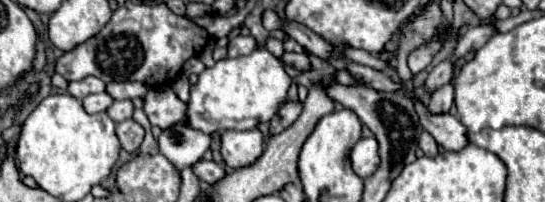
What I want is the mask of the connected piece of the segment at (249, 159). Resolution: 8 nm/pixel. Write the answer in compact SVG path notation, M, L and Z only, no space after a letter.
M259 129L225 131L221 135L221 155L227 167L241 169L253 165L263 153L263 135Z

